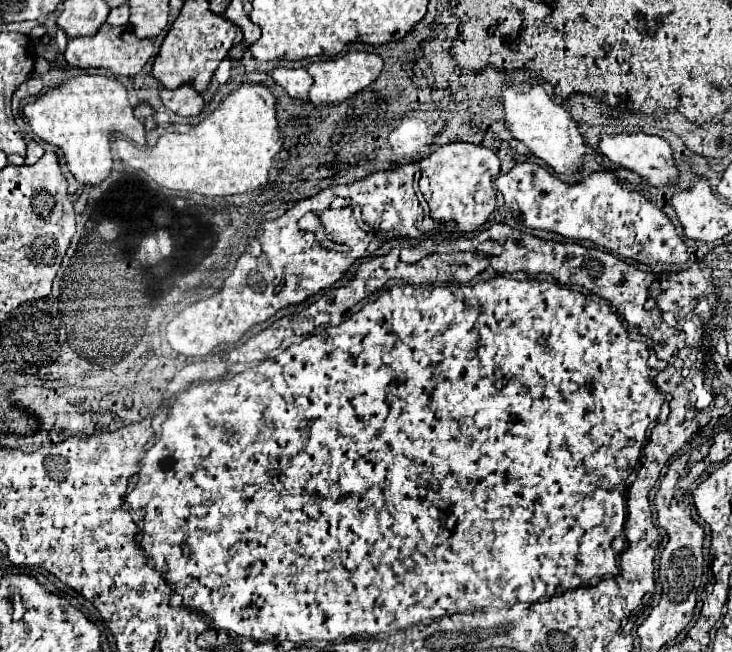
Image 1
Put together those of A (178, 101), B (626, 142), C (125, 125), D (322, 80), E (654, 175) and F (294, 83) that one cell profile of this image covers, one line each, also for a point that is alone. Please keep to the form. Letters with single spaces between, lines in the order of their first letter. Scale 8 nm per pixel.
A
B E
C
D
F

